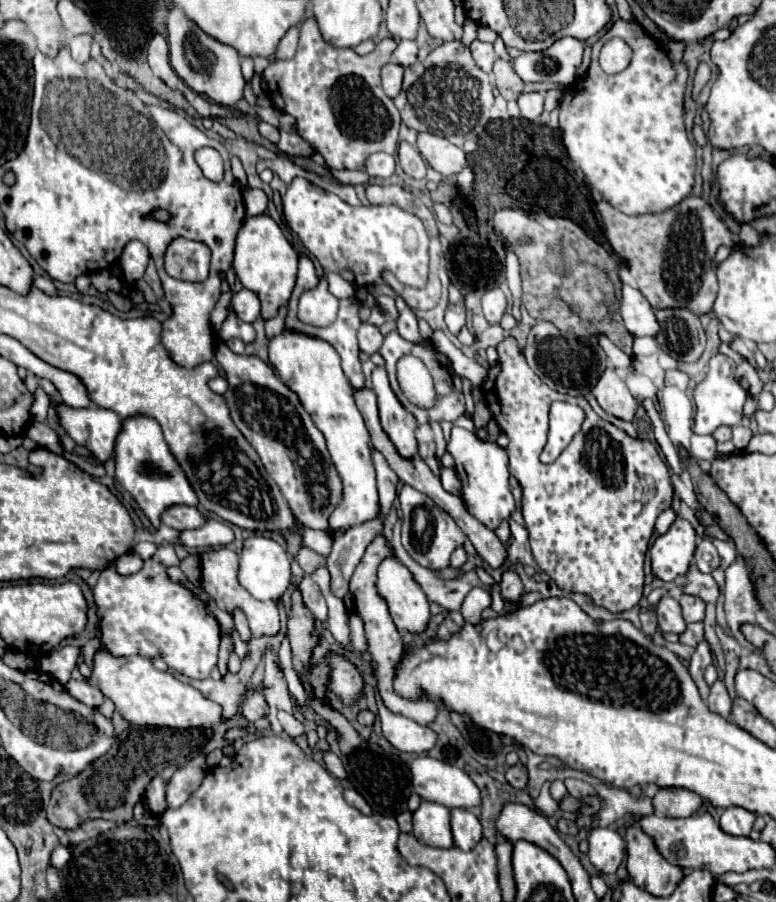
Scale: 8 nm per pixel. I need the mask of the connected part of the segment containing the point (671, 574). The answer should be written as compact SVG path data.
M677 518L649 550L655 578L663 582L673 582L685 576L695 554L695 538L697 534L693 526L687 520Z

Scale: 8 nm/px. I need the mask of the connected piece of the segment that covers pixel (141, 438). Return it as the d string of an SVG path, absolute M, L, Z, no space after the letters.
M135 416L133 420L123 422L115 446L115 478L133 496L133 500L149 516L155 528L159 528L159 516L161 512L165 512L165 508L173 504L199 504L191 484L181 472L181 466L173 460L173 454L169 452L169 446L161 436L161 426L147 416Z

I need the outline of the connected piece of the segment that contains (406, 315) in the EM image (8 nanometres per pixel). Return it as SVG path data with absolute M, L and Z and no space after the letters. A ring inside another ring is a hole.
M397 296L395 298L397 300L397 308L399 308L399 320L397 320L397 332L407 340L407 342L411 342L411 344L423 344L423 342L427 342L427 338L423 338L421 334L419 334L419 328L417 328L417 318L415 318L415 314L409 310L409 306Z

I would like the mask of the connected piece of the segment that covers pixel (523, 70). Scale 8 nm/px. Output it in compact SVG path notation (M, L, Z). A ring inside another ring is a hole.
M571 36L557 40L545 52L523 52L513 58L513 70L523 82L571 84L583 60L583 42Z

